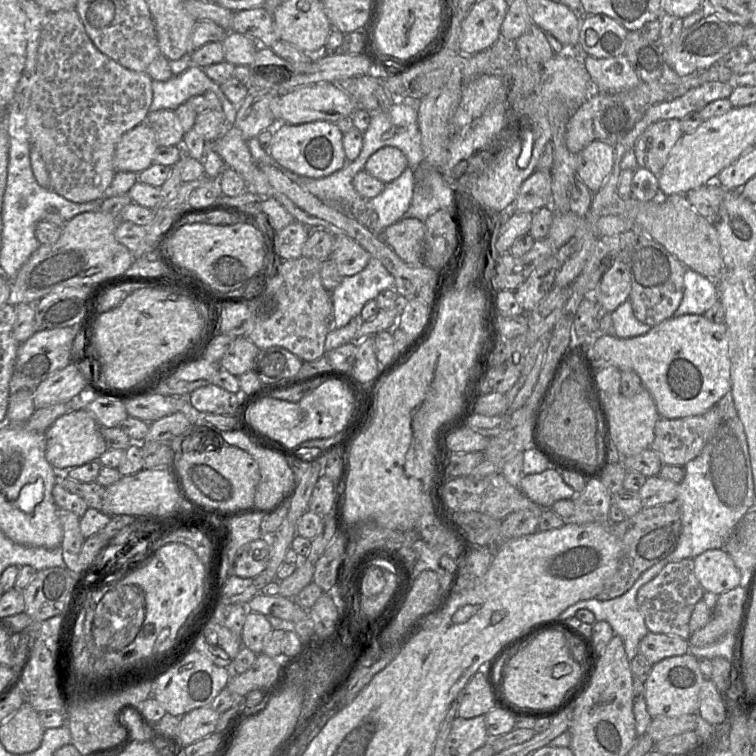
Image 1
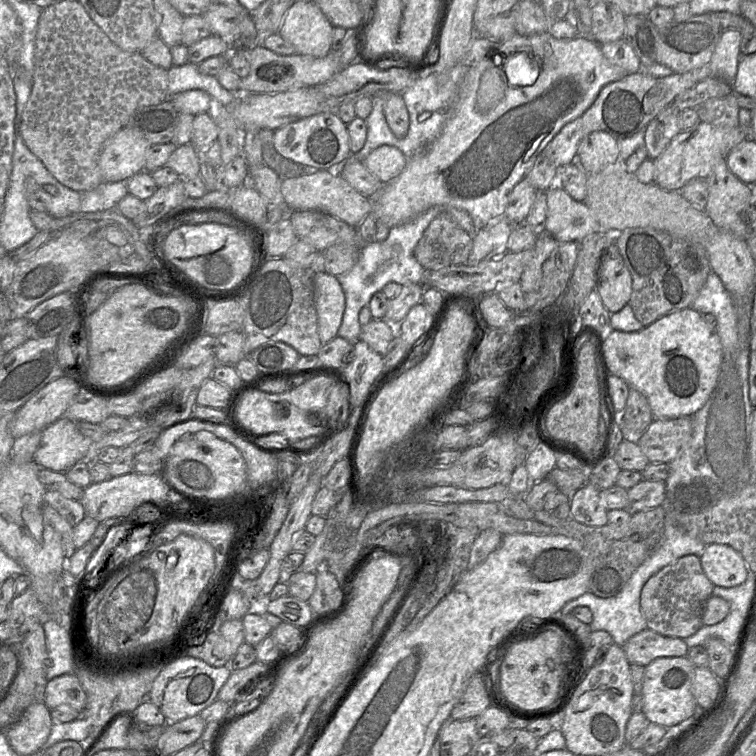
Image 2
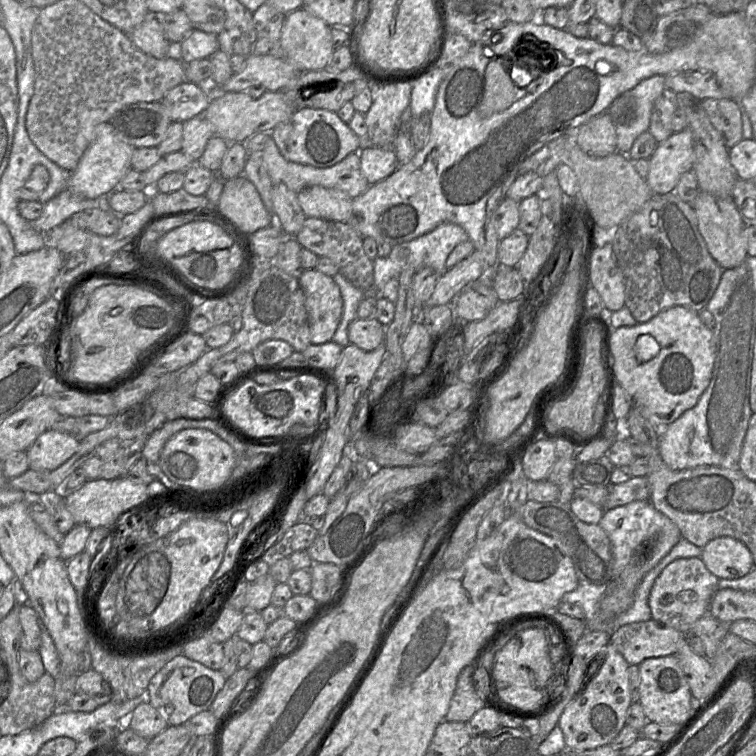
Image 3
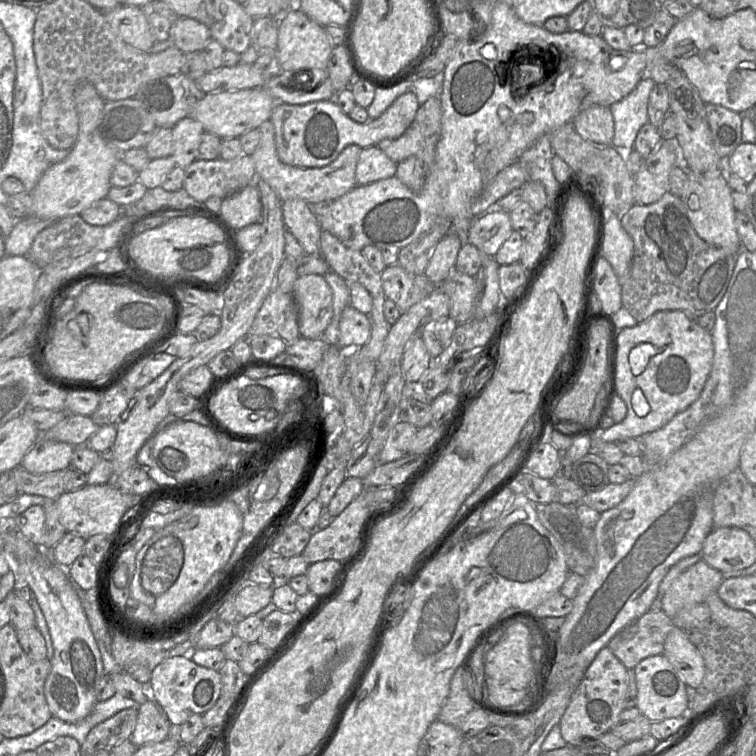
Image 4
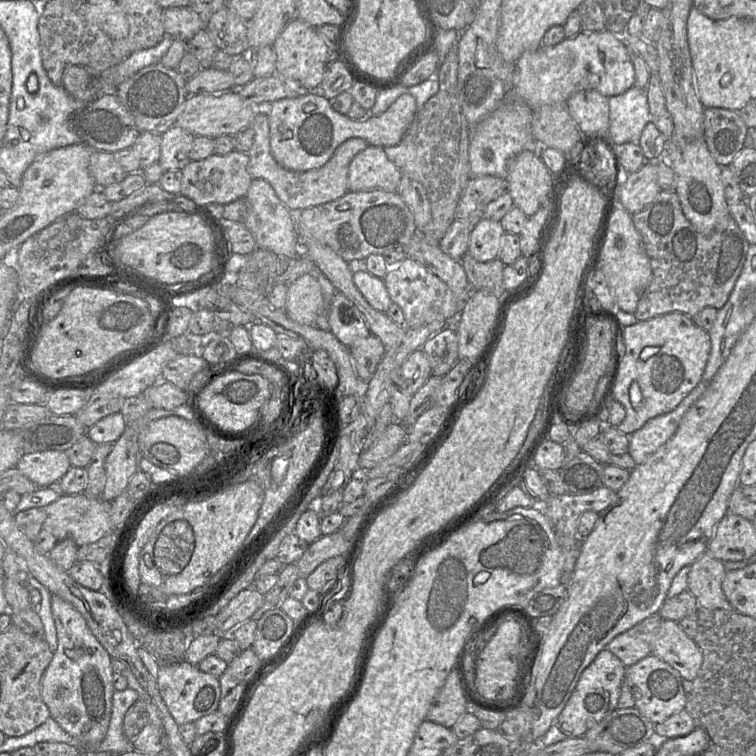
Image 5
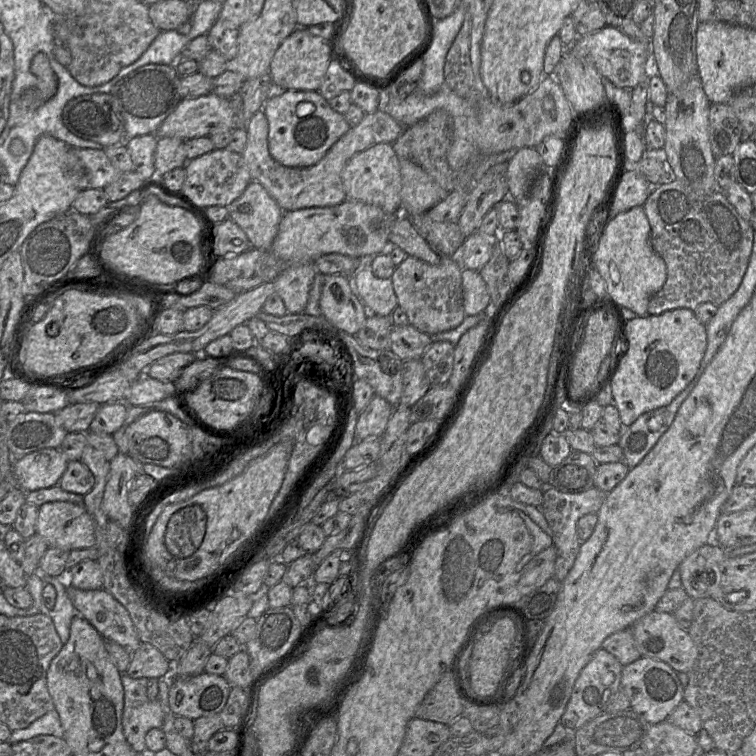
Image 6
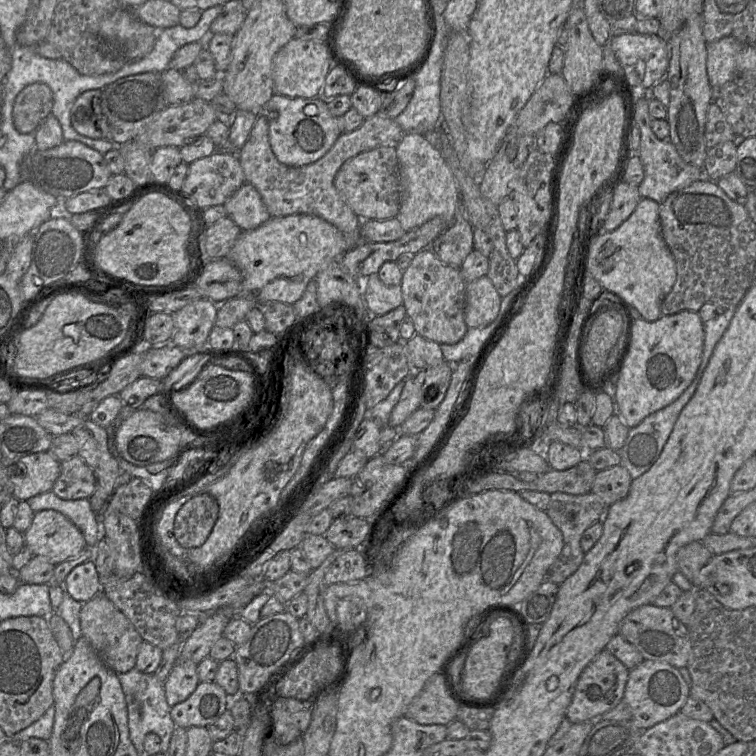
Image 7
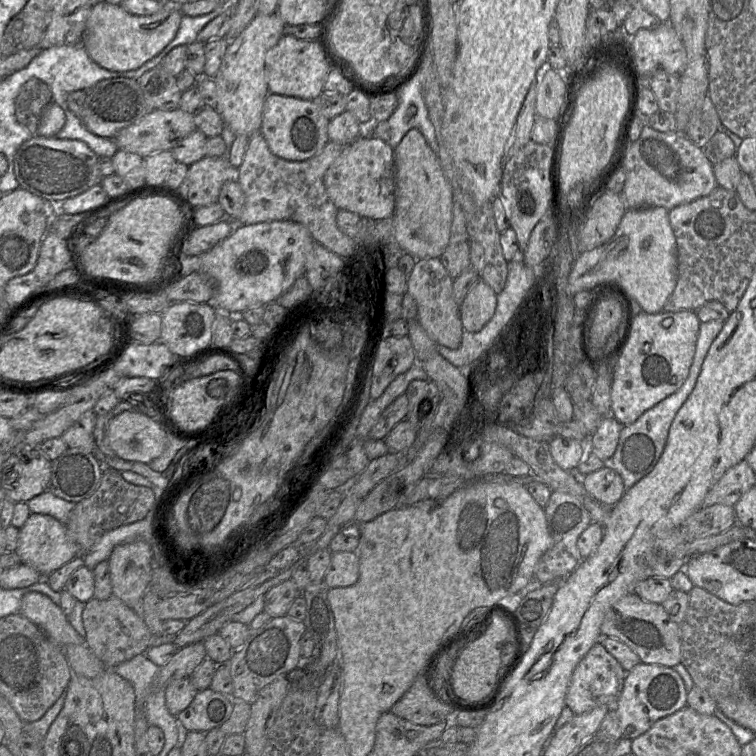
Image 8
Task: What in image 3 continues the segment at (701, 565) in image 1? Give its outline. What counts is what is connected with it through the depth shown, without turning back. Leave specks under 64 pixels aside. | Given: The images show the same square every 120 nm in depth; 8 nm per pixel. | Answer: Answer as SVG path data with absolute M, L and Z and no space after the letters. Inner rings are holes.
M730 536L710 540L702 548L700 558L718 579L738 579L754 567L753 557L747 546Z

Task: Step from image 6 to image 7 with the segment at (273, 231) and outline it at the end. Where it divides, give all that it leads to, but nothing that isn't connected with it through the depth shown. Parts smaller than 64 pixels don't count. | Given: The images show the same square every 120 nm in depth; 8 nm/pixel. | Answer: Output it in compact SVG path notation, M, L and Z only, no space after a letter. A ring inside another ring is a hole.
M247 182L228 198L224 203L224 207L226 216L241 231L253 230L271 218L259 192Z

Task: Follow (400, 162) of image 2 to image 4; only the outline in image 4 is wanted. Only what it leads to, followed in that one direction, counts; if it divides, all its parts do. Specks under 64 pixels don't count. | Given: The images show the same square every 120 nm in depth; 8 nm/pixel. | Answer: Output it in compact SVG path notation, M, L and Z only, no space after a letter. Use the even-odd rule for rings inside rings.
M377 146L362 148L358 156L355 179L357 185L367 185L396 175L397 163Z

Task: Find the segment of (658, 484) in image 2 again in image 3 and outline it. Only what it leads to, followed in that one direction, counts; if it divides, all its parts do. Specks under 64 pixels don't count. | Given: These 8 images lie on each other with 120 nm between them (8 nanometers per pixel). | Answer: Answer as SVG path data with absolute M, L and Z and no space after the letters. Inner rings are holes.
M646 476L632 477L626 482L611 484L602 508L610 510L638 500L650 500L650 484Z

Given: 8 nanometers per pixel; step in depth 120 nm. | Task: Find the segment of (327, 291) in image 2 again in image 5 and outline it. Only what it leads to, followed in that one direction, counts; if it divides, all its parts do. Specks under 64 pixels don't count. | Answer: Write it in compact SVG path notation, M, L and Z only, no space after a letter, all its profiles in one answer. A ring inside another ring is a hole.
M304 274L288 286L284 310L292 320L315 326L318 315L324 310L324 298L314 274Z

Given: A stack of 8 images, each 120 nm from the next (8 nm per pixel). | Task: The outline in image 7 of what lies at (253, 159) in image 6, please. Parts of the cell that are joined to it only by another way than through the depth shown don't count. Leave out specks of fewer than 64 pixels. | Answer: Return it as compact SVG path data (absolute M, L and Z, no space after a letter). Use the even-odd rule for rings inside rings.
M263 114L258 115L247 141L238 151L237 156L245 181L259 192L270 216L315 215L335 226L343 234L348 248L353 248L362 242L361 219L354 214L338 193L334 185L334 177L347 159L377 146L396 146L404 134L400 126L394 119L375 114L364 119L357 129L340 134L331 148L320 159L297 167L286 166L277 160L270 147L268 130L267 117Z

